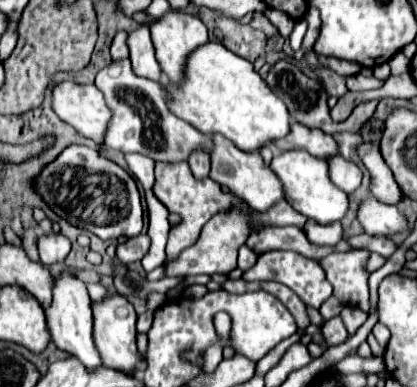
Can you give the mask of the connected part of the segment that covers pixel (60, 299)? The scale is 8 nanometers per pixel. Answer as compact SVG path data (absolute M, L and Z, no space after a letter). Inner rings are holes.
M66 272L62 276L58 276L56 278L56 290L54 290L54 302L46 310L46 318L48 318L48 328L50 328L50 334L52 334L52 342L60 350L76 356L88 370L94 370L94 368L102 366L102 358L96 350L94 334L92 334L92 324L94 324L92 300L90 300L90 294L88 294L84 282L80 282L78 278L70 276Z

